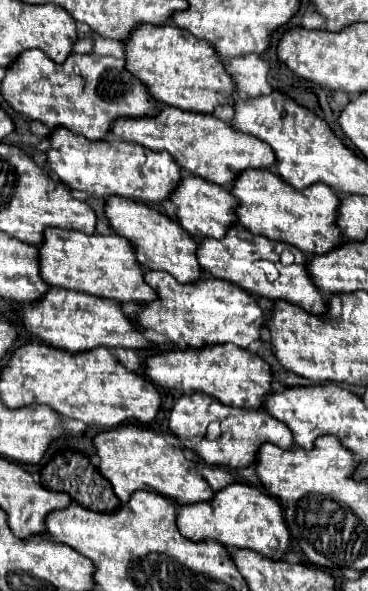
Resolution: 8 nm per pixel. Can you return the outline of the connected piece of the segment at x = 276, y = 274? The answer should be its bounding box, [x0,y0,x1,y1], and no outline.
[196,224,326,312]

